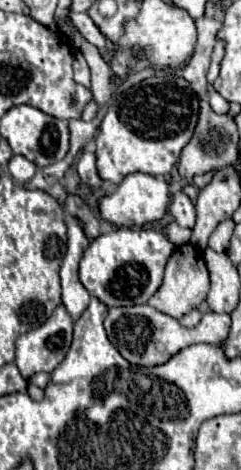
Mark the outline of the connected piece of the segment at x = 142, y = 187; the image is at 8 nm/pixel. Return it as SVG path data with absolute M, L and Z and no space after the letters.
M129 174L117 188L117 192L107 194L105 198L101 198L99 202L99 210L101 210L101 218L115 224L115 226L143 226L147 222L155 222L161 220L167 212L167 206L171 202L171 192L165 180L159 180L155 176L149 174Z

